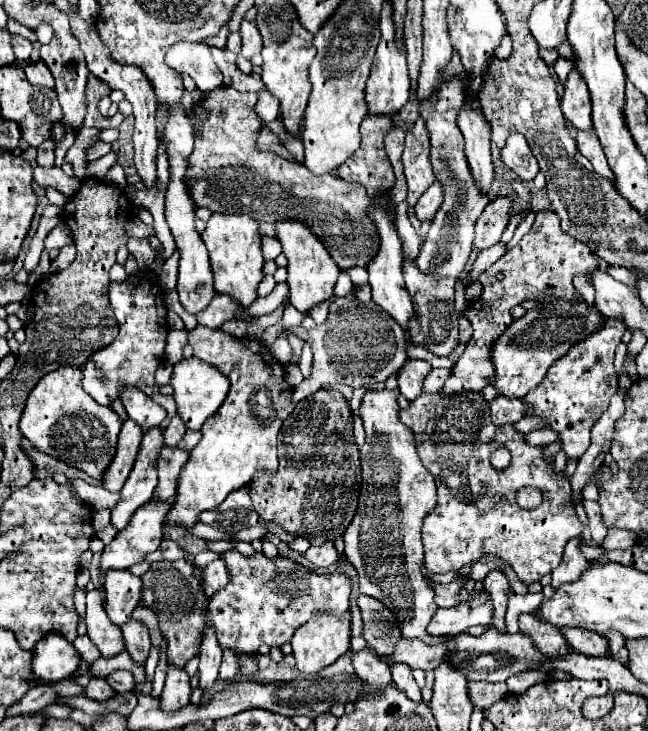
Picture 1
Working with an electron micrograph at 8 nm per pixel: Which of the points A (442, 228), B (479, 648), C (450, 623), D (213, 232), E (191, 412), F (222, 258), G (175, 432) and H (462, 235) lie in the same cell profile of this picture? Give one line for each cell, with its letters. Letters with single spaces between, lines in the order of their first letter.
A H
B
C
D F
E
G

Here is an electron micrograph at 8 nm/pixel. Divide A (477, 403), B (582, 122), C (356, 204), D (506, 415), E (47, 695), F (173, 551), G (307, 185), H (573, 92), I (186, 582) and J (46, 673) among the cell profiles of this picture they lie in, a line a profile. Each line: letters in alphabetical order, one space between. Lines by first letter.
A
B H
C G
D
E
F
I
J

